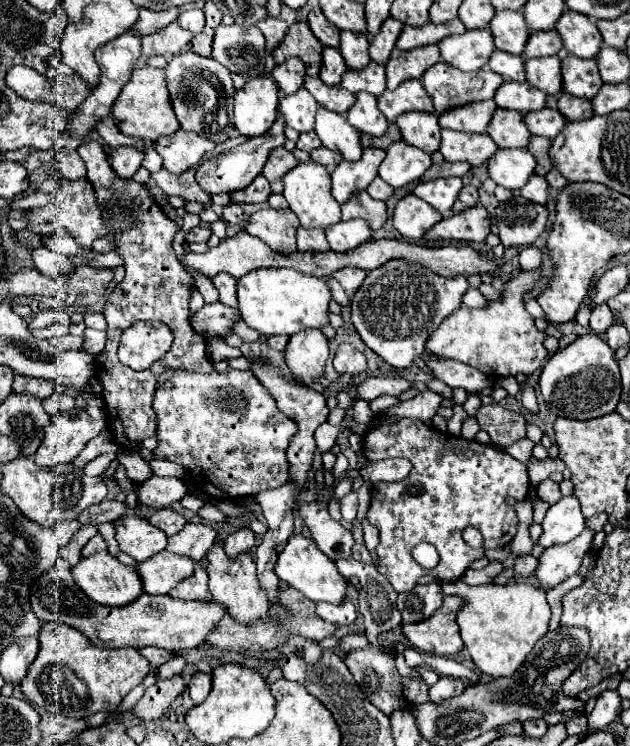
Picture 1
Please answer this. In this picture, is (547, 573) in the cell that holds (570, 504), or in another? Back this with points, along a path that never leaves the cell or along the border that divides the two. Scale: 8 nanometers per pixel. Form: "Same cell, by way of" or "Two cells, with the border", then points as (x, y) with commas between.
Two cells, with the border (545, 548), (557, 544), (566, 544), (568, 541), (578, 537), (587, 528)

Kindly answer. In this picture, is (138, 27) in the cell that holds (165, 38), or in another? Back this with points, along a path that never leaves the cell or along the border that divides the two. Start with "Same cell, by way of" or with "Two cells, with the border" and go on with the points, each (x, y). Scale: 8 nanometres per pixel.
Two cells, with the border (141, 38), (151, 35), (152, 33), (155, 33), (156, 31), (159, 31), (160, 29), (167, 27), (170, 23), (173, 23), (175, 20), (177, 20)

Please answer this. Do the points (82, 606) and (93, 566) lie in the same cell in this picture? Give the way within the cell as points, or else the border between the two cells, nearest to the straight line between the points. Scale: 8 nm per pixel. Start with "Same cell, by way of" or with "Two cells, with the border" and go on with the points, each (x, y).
Two cells, with the border (72, 566), (71, 572), (75, 577), (78, 587), (93, 602), (100, 605), (124, 607), (124, 605), (133, 603), (144, 593)

